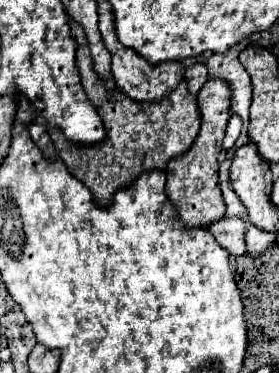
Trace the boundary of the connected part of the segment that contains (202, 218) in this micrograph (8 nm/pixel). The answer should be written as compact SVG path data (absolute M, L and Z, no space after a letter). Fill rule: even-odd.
M213 79L201 87L197 95L197 103L201 111L199 135L183 157L171 159L165 167L167 197L177 209L179 219L187 227L207 227L225 215L225 203L223 203L219 179L217 179L217 167L219 167L217 157L223 151L221 145L223 145L227 121L229 121L229 101L231 101L231 91L225 81L221 83L221 79Z

